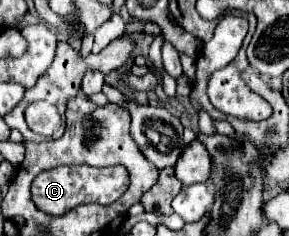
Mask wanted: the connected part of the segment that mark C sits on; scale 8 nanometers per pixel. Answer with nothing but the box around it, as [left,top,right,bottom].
[31,165,129,216]

